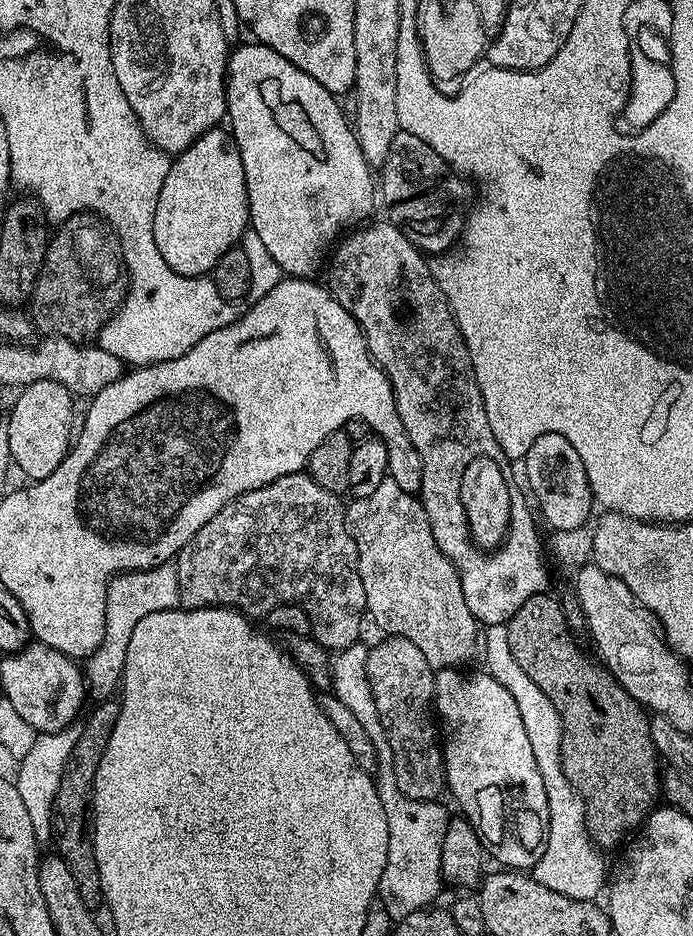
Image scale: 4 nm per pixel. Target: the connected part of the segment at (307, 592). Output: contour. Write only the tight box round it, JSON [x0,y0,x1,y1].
[175,471,366,650]

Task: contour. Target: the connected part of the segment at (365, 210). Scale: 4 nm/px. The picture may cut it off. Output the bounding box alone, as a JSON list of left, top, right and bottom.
[226,42,377,278]

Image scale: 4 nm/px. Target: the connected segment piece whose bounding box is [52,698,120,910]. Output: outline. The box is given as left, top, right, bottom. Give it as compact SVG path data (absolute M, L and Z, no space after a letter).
M104 698L88 717L85 715L84 729L79 729L74 750L66 762L66 770L62 774L62 782L58 786L58 794L52 803L52 834L55 851L70 866L70 874L74 874L74 882L78 882L78 894L82 894L82 902L96 910L101 907L104 891L100 885L98 862L92 849L90 835L90 809L92 807L92 783L96 781L98 762L106 750L106 742L110 742L110 734L114 730L114 722L118 722L120 705L115 699Z

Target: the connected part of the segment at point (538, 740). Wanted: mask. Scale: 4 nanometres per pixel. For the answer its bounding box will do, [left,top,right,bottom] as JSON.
[482,624,606,901]

